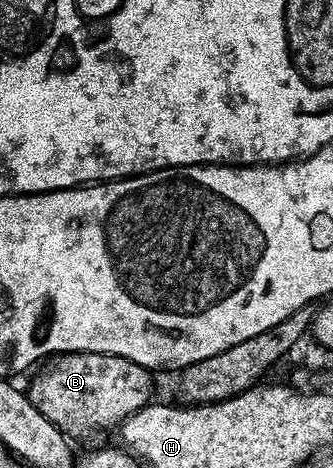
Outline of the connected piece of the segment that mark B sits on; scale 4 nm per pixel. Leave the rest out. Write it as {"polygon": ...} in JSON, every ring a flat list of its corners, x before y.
{"polygon":[[67,352,52,357,45,366,45,372,27,387,29,401,47,422,55,422,59,431,74,441,120,429,128,416,154,399,150,369,115,354]]}

